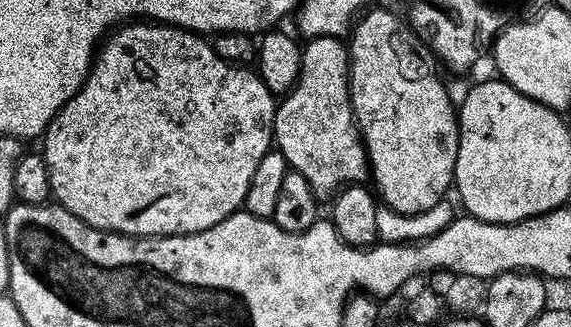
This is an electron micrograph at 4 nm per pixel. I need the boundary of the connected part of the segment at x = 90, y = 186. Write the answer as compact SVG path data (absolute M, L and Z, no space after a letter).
M124 22L106 36L105 42L96 50L87 80L83 82L78 93L56 113L42 136L41 154L49 169L54 202L97 230L116 231L119 235L188 235L209 229L217 225L217 221L225 221L225 217L242 208L245 193L249 193L249 181L253 179L257 164L273 147L276 106L276 96L271 94L271 90L258 73L251 67L238 67L235 63L221 61L221 57L213 53L210 42L202 34L187 31L184 27L172 27L169 23Z

